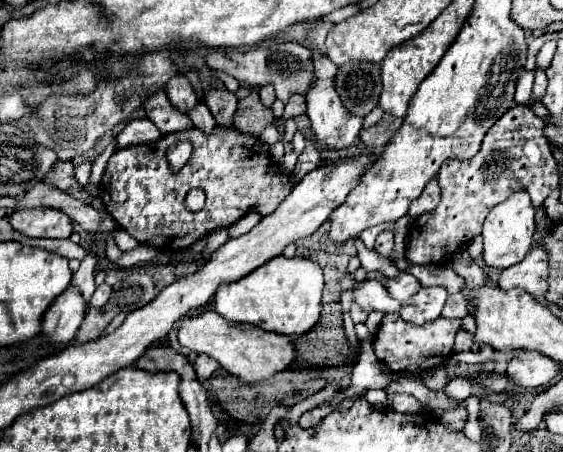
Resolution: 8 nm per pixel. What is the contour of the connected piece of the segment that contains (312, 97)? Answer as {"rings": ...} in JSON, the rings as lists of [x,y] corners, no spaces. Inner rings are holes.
{"rings":[[[309,46],[309,50],[311,50],[311,62],[315,64],[315,88],[311,88],[311,92],[307,92],[307,116],[311,120],[315,138],[329,150],[349,148],[357,140],[359,130],[363,128],[363,118],[353,116],[351,112],[347,112],[343,108],[343,104],[335,92],[335,86],[333,86],[337,66],[331,64],[331,60],[327,60],[327,54],[317,50],[317,46]]]}

